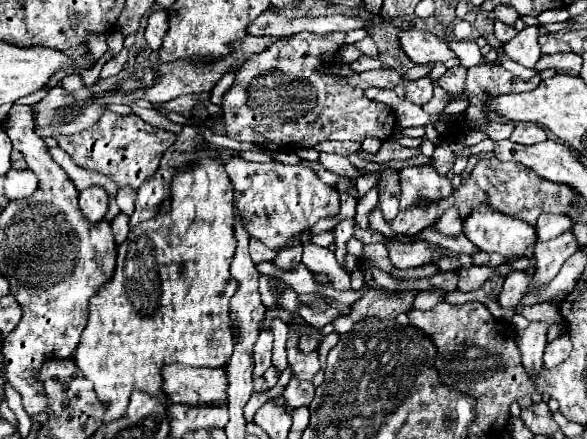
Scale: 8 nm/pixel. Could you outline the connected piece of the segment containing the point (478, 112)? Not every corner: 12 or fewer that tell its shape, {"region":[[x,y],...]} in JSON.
{"region":[[502,65],[468,69],[470,107],[464,115],[486,123],[484,103],[504,95],[532,91],[540,73],[524,81]]}

